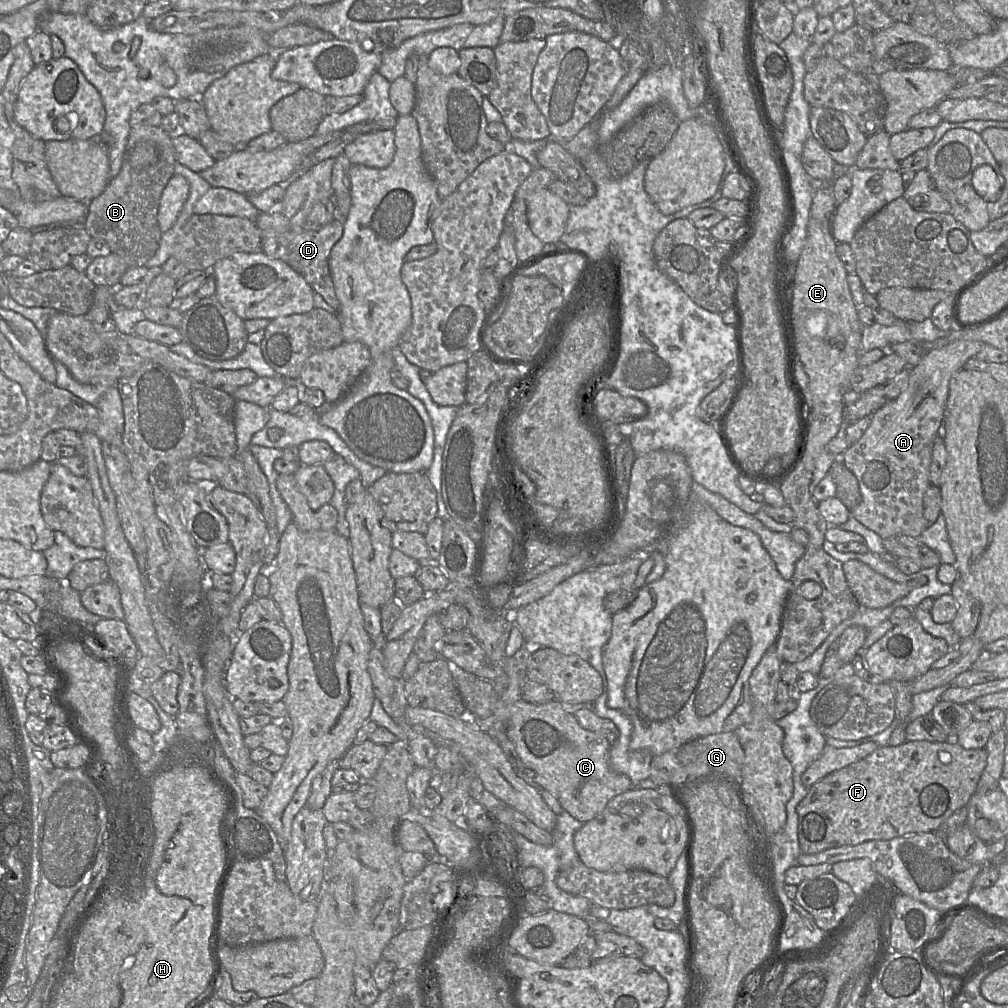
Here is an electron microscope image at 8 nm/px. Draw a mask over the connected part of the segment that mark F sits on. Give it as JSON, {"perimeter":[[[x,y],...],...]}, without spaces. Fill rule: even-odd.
{"perimeter":[[[954,739],[946,742],[906,741],[897,746],[879,746],[873,753],[865,758],[852,763],[840,770],[834,771],[810,788],[807,795],[797,806],[798,815],[798,841],[803,854],[817,854],[827,849],[844,846],[858,845],[870,840],[891,840],[911,834],[937,832],[940,826],[956,811],[967,806],[971,796],[976,792],[977,784],[987,765],[987,751],[983,749],[964,749]]]}

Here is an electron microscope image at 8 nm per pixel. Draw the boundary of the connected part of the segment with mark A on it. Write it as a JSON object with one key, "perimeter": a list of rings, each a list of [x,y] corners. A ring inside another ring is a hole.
{"perimeter":[[[956,340],[943,347],[927,351],[918,365],[910,367],[906,389],[893,401],[887,403],[871,416],[871,422],[862,437],[839,458],[857,478],[861,502],[851,515],[882,539],[905,535],[918,538],[928,528],[923,515],[923,497],[931,485],[929,467],[932,448],[939,428],[943,425],[945,407],[952,375],[963,369],[964,364],[986,345],[980,341]]]}

